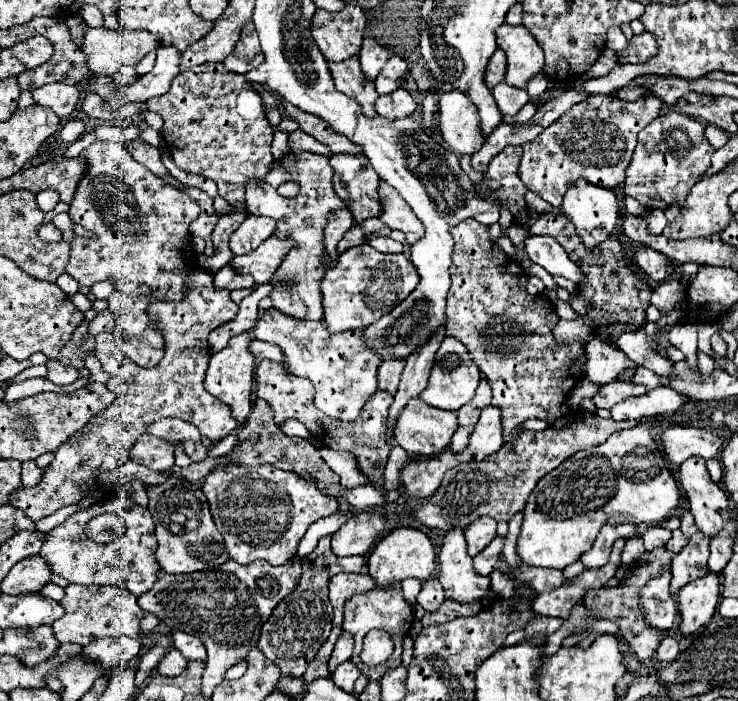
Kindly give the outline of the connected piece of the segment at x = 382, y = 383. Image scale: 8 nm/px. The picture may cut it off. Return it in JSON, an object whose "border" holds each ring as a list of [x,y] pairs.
{"border":[[[387,359],[379,365],[379,389],[395,395],[397,385],[401,381],[401,371],[405,367],[403,359]]]}

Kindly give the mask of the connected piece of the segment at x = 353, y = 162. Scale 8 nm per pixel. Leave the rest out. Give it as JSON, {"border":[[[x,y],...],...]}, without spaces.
{"border":[[[333,155],[333,187],[335,193],[349,203],[355,223],[363,223],[369,217],[379,217],[379,175],[373,171],[365,155]]]}

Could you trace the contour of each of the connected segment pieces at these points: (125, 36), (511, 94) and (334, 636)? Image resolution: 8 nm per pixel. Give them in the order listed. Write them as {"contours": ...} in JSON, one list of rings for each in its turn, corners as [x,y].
{"contours":[[[[83,25],[83,45],[81,51],[87,57],[87,67],[93,75],[115,75],[123,65],[137,65],[149,51],[155,51],[159,47],[157,39],[153,33],[149,31],[131,31],[131,29],[121,28],[117,31],[113,29],[105,29],[105,27],[89,27]]],[[[501,81],[495,89],[493,89],[493,97],[499,105],[499,111],[503,113],[505,119],[511,119],[515,117],[521,107],[525,103],[529,103],[529,93],[527,91],[521,91],[521,89],[515,89],[515,87],[509,87],[505,81]]],[[[333,627],[329,639],[323,643],[323,647],[317,651],[317,655],[313,657],[313,661],[309,663],[307,671],[303,673],[303,679],[311,681],[311,679],[317,679],[317,677],[329,677],[329,671],[327,671],[327,661],[331,657],[331,651],[333,651],[333,645],[337,643],[339,635],[341,635],[341,627]]]]}

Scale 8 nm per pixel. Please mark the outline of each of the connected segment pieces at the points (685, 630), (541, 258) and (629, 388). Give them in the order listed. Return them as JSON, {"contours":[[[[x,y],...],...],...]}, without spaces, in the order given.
{"contours":[[[[717,573],[703,575],[701,579],[693,579],[693,583],[681,587],[677,595],[677,603],[681,615],[679,631],[683,635],[699,633],[699,629],[703,629],[717,611],[717,603],[719,603]]],[[[529,235],[525,241],[525,247],[527,247],[531,261],[541,265],[547,273],[565,277],[577,285],[585,281],[585,273],[569,259],[565,249],[553,237]]],[[[613,381],[613,383],[607,383],[601,387],[601,391],[593,397],[593,403],[599,407],[599,409],[611,409],[615,403],[619,401],[625,401],[629,397],[639,397],[639,395],[645,395],[649,393],[647,387],[641,387],[641,385],[635,385],[635,383],[625,383],[625,381]]]]}

